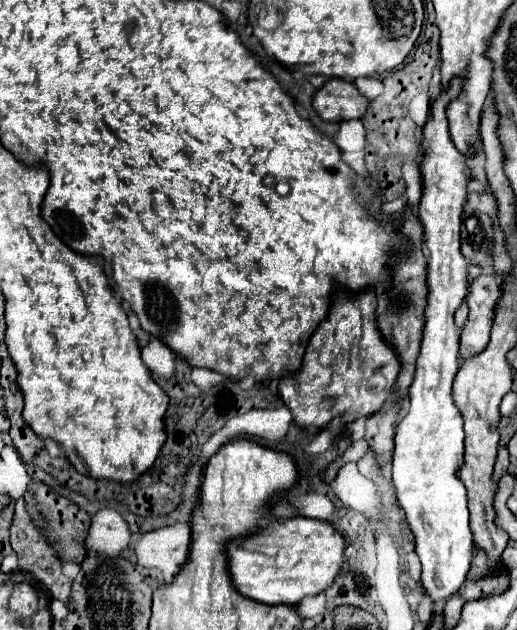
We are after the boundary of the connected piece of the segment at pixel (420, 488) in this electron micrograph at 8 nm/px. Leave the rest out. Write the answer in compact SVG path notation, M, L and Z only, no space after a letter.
M453 80L449 90L441 92L435 100L429 120L423 126L423 138L421 138L421 174L423 174L423 196L419 204L419 214L425 228L425 242L429 248L429 270L427 270L427 282L429 282L429 298L425 308L425 332L423 332L423 344L421 354L417 358L417 370L415 380L409 388L411 406L407 416L397 424L395 444L397 450L393 454L393 484L397 488L399 504L405 512L407 526L411 528L415 536L415 554L421 560L423 572L421 572L421 584L425 592L431 596L433 602L447 600L459 588L465 584L465 576L471 566L473 558L473 536L469 530L469 510L467 510L467 490L461 484L461 480L455 476L463 462L463 418L453 404L451 398L451 384L459 370L457 362L457 348L459 348L459 328L453 324L453 314L467 296L467 266L469 260L461 256L459 250L459 228L461 228L461 212L463 204L467 200L467 184L471 182L471 176L465 174L467 162L471 160L465 154L459 154L457 148L451 142L449 128L447 128L447 116L445 108L451 98L457 96L457 90L461 90L461 80Z

